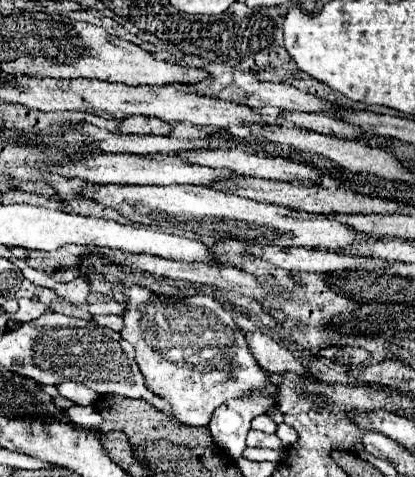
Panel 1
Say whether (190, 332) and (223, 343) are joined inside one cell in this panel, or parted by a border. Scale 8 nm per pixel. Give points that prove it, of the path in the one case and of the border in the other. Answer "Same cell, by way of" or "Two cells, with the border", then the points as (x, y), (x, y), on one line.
Same cell, by way of (205, 342)

